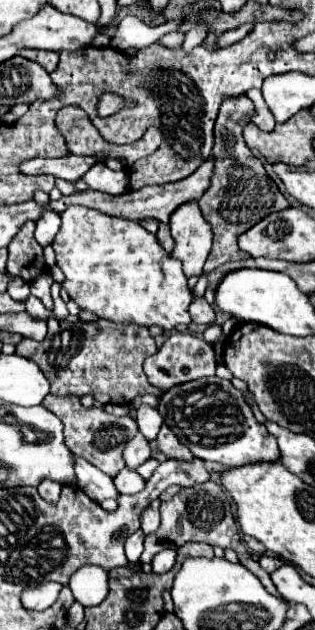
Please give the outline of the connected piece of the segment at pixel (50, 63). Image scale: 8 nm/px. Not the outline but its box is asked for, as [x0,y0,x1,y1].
[19,50,59,72]

